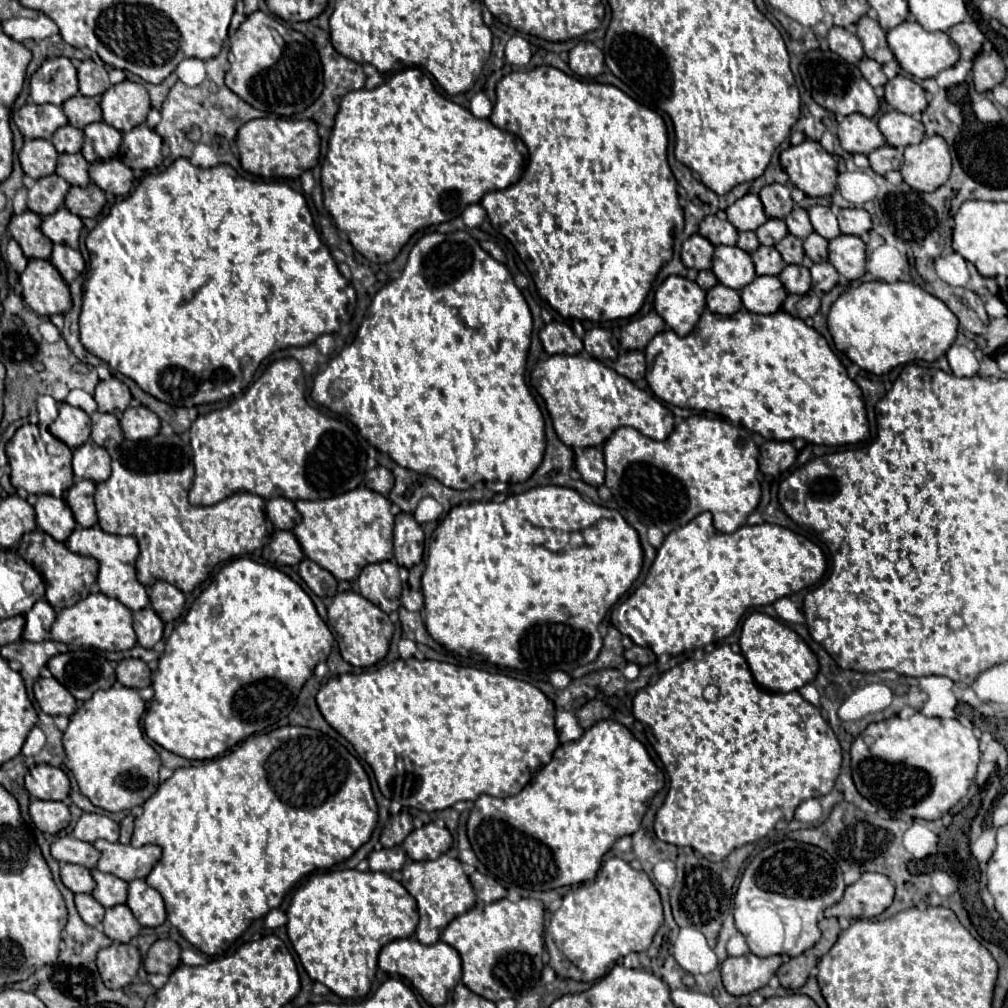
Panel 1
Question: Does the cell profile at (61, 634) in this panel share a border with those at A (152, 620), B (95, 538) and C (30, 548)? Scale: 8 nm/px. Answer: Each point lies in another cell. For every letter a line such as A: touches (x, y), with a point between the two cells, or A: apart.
A: touches (133, 628)
B: touches (115, 598)
C: touches (76, 602)

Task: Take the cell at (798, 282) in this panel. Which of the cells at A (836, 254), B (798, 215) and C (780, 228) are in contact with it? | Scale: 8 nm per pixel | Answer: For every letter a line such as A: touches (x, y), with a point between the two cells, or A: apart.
A: apart
B: apart
C: apart

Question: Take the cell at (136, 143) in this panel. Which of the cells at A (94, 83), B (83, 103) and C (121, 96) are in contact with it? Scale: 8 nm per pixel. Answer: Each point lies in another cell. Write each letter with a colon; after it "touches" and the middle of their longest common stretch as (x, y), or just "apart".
A: apart
B: apart
C: touches (133, 127)

